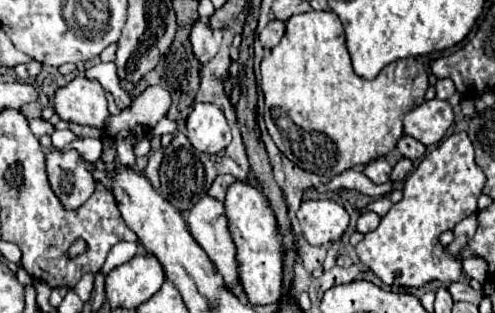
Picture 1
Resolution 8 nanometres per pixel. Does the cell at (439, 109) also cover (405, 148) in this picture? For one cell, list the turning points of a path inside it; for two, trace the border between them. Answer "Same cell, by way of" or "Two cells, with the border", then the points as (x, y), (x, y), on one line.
Two cells, with the border (404, 135), (412, 136), (413, 138), (415, 138), (415, 140), (420, 140), (426, 147), (429, 148)

